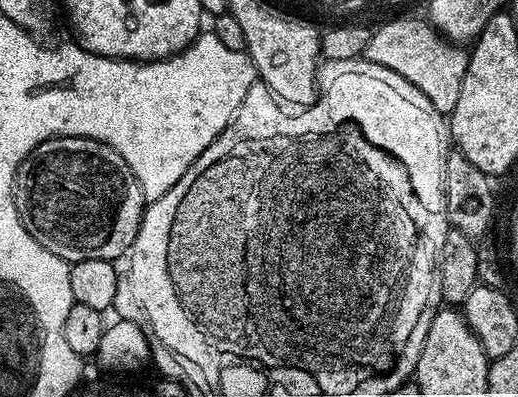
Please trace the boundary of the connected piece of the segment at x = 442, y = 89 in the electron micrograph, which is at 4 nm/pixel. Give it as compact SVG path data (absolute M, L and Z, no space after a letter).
M428 19L393 20L374 31L363 50L364 59L374 60L379 66L387 66L387 70L395 70L411 86L415 86L443 114L455 110L455 102L459 102L459 90L463 86L463 78L467 75L470 53L462 45L445 39Z

